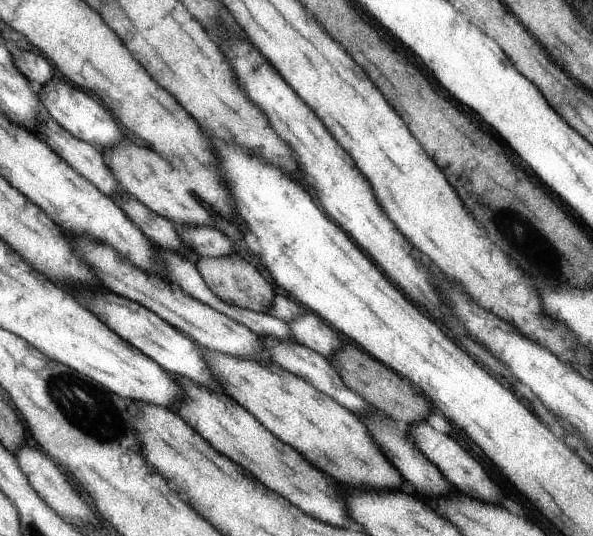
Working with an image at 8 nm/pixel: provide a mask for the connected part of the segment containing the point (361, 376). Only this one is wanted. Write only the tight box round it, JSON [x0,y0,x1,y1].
[328,344,432,427]

